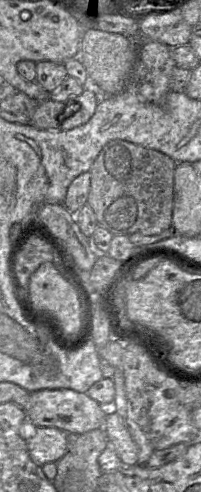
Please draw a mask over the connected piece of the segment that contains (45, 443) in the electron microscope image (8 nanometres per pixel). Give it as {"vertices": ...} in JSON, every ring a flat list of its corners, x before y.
{"vertices":[[37,427,35,435,27,439,26,444,37,465,57,462,67,452,67,433,56,427]]}

